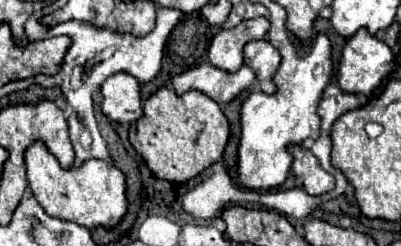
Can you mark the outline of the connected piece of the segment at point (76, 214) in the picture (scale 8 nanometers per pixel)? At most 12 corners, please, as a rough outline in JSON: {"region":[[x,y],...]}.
{"region":[[42,142],[28,186],[46,214],[114,228],[128,210],[112,162],[64,170]]}

